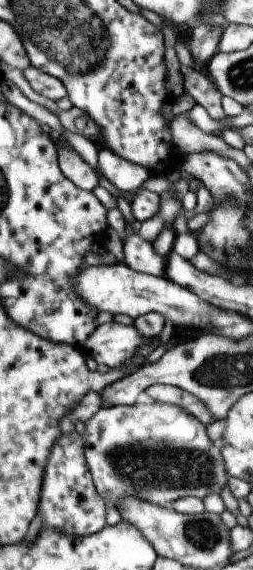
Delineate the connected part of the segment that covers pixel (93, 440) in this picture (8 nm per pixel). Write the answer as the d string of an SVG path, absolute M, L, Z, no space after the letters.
M154 402L153 404L114 405L100 410L85 422L86 448L85 457L89 462L98 494L106 504L115 508L120 502L131 497L139 497L142 501L166 507L181 497L197 497L202 499L208 493L219 494L226 485L224 462L221 452L214 450L208 436L204 434L202 424L180 406Z

